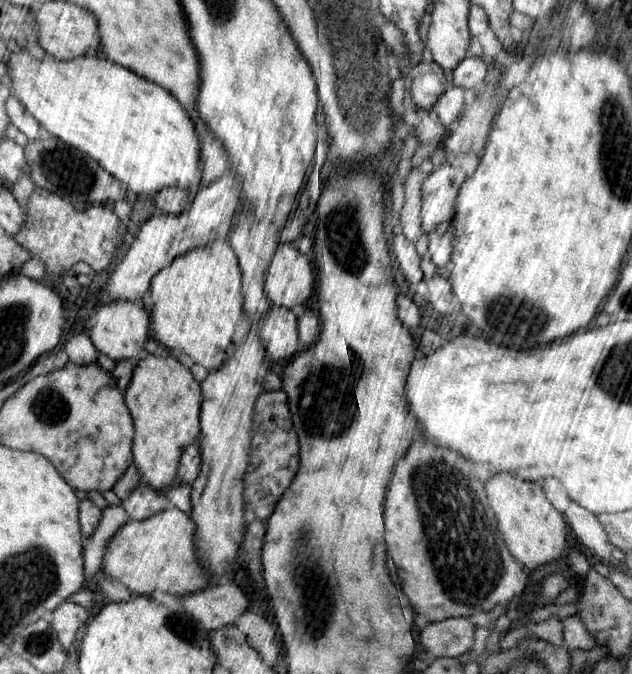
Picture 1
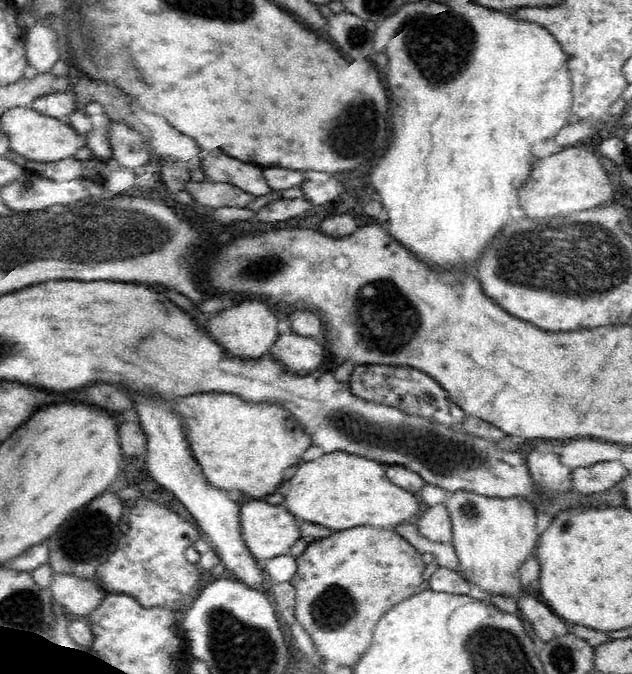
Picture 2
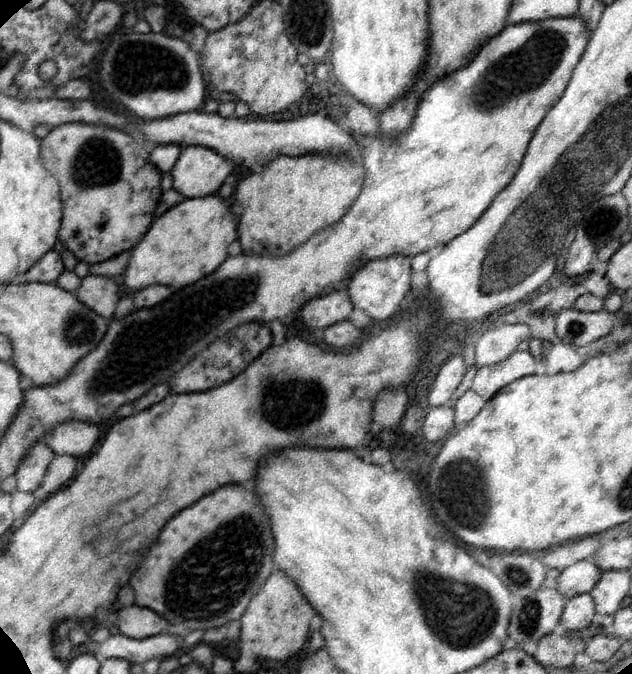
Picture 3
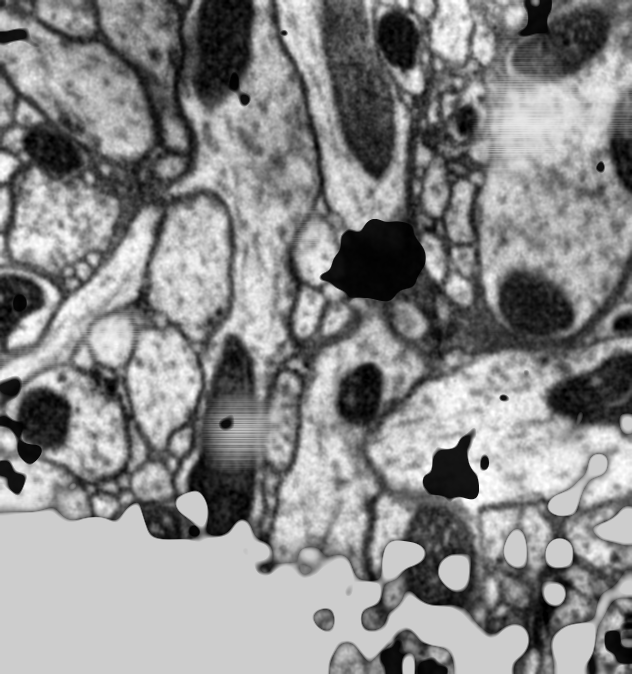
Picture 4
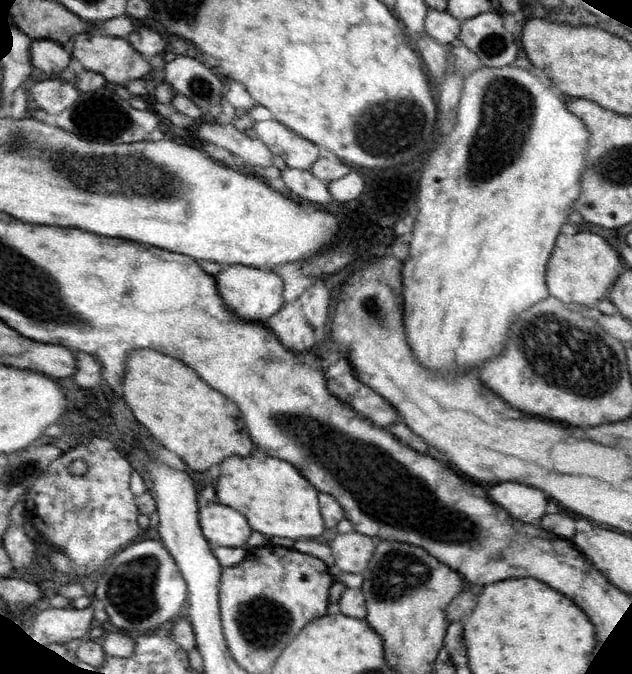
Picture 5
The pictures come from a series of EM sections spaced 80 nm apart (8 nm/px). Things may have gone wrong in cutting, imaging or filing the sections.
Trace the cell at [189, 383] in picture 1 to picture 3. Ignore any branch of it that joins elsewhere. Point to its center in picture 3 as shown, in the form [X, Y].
[189, 242]

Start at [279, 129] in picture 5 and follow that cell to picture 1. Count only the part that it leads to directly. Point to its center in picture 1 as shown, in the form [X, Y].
[442, 185]

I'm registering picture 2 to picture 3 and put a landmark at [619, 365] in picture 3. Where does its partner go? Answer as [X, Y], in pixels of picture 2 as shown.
[137, 87]

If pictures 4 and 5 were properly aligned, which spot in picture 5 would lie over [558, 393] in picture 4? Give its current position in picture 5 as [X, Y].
[479, 160]

